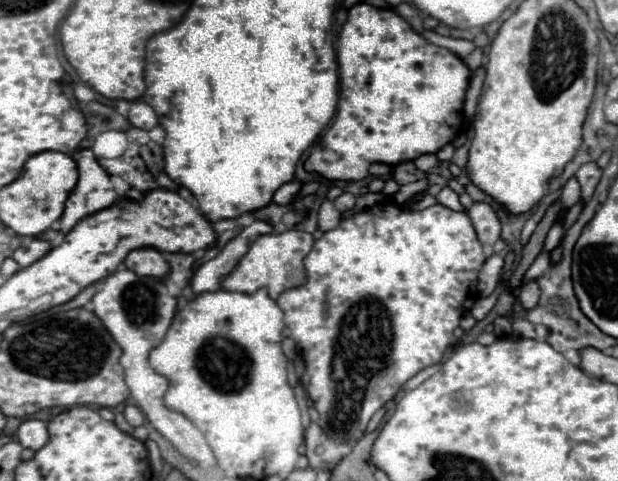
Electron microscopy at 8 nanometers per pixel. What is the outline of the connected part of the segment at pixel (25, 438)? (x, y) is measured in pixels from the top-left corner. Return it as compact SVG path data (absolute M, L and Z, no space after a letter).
M24 420L18 430L16 430L16 440L24 446L24 448L32 448L38 450L48 442L48 430L46 424L42 420Z

